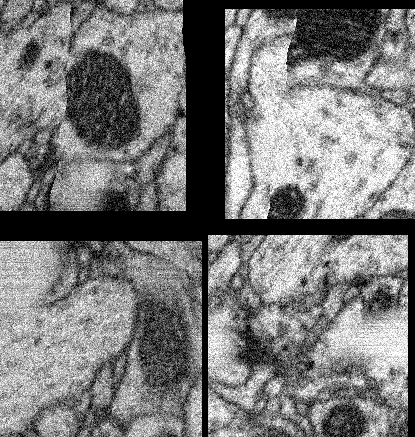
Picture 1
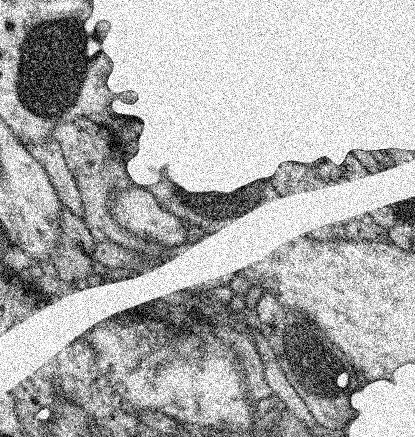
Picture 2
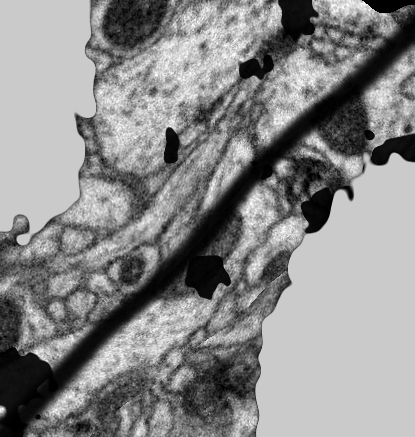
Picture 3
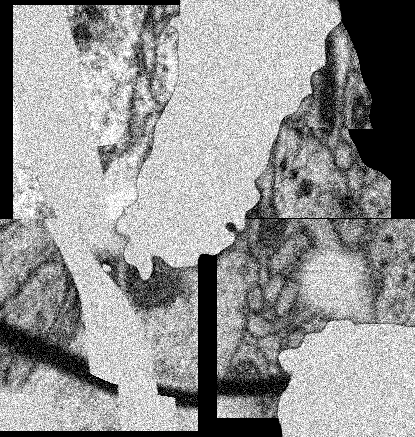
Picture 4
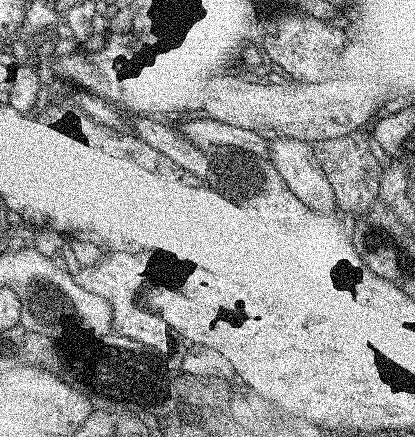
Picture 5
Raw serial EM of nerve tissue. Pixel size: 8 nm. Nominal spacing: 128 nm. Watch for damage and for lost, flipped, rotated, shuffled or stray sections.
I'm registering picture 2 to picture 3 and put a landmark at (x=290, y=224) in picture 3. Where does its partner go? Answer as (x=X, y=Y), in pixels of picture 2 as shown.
(x=124, y=190)

